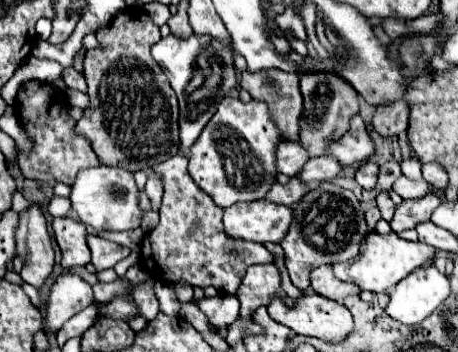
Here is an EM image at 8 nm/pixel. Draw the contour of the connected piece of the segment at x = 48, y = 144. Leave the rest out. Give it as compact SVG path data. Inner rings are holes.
M30 80L18 88L16 114L20 118L20 124L26 132L26 136L34 144L28 154L18 150L18 166L24 174L24 178L56 180L56 182L64 182L64 184L72 186L76 174L82 168L100 166L90 142L82 134L76 134L76 130L74 130L76 120L70 118L66 110L68 110L66 92L64 92L64 104L62 104L62 92L58 88L54 88L52 84Z

